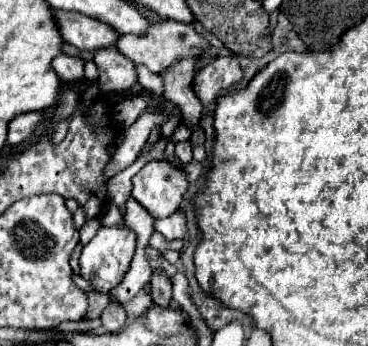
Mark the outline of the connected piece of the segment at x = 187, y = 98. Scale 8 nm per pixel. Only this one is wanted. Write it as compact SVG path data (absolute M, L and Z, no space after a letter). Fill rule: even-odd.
M181 60L175 66L159 72L163 78L163 96L177 104L183 114L183 122L187 126L195 126L201 120L201 102L191 90L191 82L195 76L195 66L197 60Z

